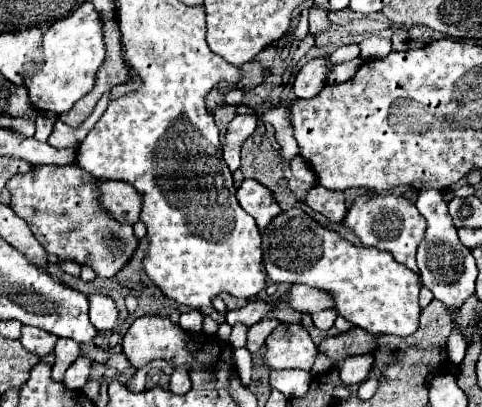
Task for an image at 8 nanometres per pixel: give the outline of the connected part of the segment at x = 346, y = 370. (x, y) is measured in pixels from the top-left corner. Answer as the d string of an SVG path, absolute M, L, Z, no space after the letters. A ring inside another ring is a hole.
M358 355L358 357L348 357L342 363L336 365L340 371L340 379L344 385L354 385L362 383L368 377L368 371L372 367L372 355Z

